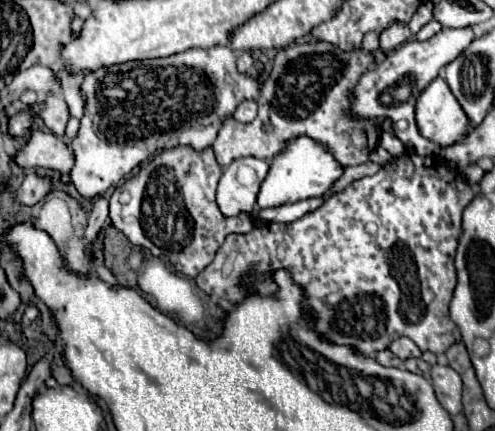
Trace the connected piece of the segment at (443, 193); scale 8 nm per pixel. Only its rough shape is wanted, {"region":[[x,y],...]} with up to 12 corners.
{"region":[[405,152],[295,222],[229,234],[195,278],[231,304],[287,266],[315,330],[439,356],[461,212]]}

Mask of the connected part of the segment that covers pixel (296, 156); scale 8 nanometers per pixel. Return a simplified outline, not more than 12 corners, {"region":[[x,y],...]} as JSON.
{"region":[[309,136],[287,140],[269,162],[257,204],[321,198],[341,162]]}

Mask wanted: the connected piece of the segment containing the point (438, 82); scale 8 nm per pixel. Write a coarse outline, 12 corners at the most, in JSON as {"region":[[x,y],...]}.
{"region":[[443,78],[419,96],[421,136],[451,146],[469,120]]}

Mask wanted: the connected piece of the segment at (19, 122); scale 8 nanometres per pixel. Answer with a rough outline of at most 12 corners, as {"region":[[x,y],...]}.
{"region":[[27,112],[9,120],[9,134],[27,136],[33,122]]}

